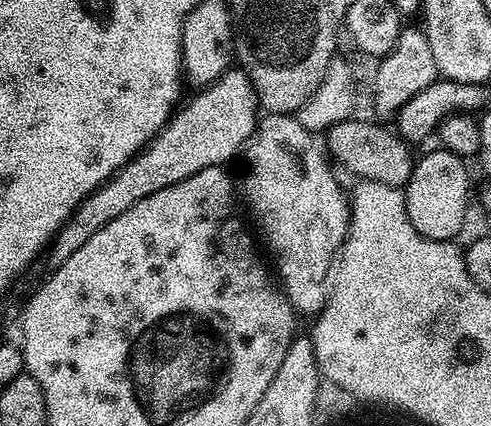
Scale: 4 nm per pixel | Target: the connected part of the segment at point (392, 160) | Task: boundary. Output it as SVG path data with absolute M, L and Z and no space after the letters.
M350 119L343 123L335 123L335 127L327 130L323 137L323 145L328 156L340 168L346 169L360 180L371 180L375 183L386 184L404 190L405 184L411 179L415 154L413 155L410 142L398 135L392 128L384 129L376 120L357 121Z

